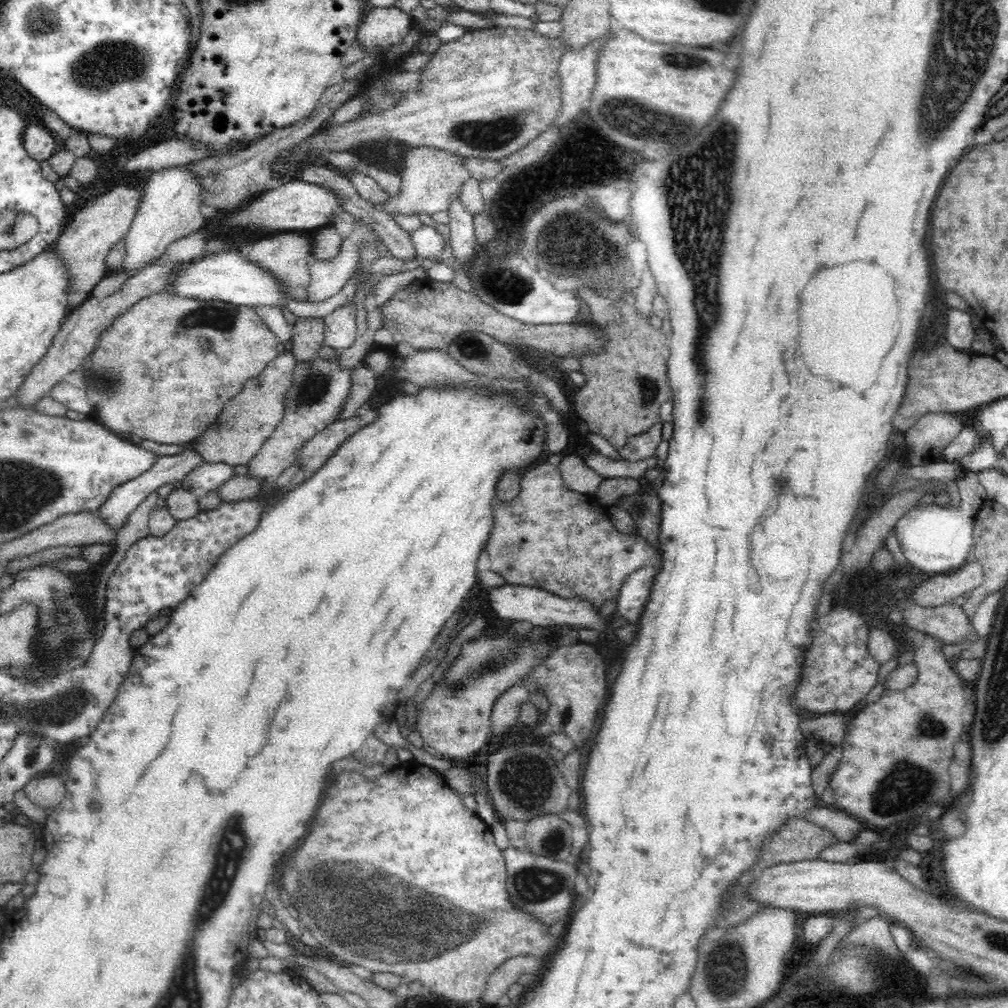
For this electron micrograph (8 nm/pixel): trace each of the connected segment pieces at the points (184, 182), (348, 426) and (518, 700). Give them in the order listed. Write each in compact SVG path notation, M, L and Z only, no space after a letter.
M180 166L158 169L149 172L148 175L144 197L128 233L124 236L125 255L121 262L121 270L140 270L142 266L162 256L172 242L198 232L205 221L199 209L204 203L200 197L204 187L194 173Z
M354 416L354 418L328 423L328 428L324 432L318 432L310 438L310 442L304 446L300 456L295 454L294 464L312 472L317 471L326 462L327 456L350 434L360 430L365 421L363 416Z
M521 684L506 689L500 697L494 701L491 712L491 728L494 734L502 734L519 721L518 713L520 705L529 700L529 689Z

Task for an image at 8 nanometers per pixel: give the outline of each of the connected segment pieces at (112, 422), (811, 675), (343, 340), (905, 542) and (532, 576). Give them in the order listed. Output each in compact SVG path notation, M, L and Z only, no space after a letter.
M168 292L159 293L158 295L147 295L147 298L140 299L135 306L116 318L110 327L100 332L91 354L88 355L92 363L91 368L86 372L80 369L79 372L82 372L88 386L99 395L99 403L95 405L93 418L102 422L106 429L115 434L128 433L143 440L158 442L158 444L187 444L204 432L211 424L210 422L216 420L216 416L222 412L224 404L228 400L232 400L244 388L246 380L258 378L266 366L277 358L276 346L278 343L275 335L260 320L255 310L250 307L234 306L232 303L219 301L180 298L178 295Z
M836 606L830 614L816 618L816 630L812 632L812 646L808 644L801 655L799 673L802 673L800 688L794 696L794 704L800 706L806 712L818 712L818 716L824 712L846 712L850 708L857 708L861 700L870 692L870 689L877 683L878 664L870 658L866 648L868 638L868 626L864 618L848 606Z
M356 304L340 306L324 319L324 342L335 350L344 350L354 344L356 331Z
M970 475L963 476L959 480L961 501L959 505L946 505L945 507L937 503L928 505L915 505L893 526L896 538L899 542L902 554L906 557L909 566L916 566L918 570L934 575L951 575L962 564L966 563L966 558L970 548L974 544L974 537L972 534L973 518L979 510L979 506L987 497L985 488L979 483L978 478Z
M548 462L528 466L520 474L519 493L510 502L494 502L493 510L493 529L484 547L490 558L490 570L500 574L508 584L542 587L562 597L584 595L592 599L592 603L602 606L617 598L626 577L643 568L646 560L654 560L654 567L661 567L656 550L640 537L638 531L628 533L618 529L606 507L593 495L566 488L558 467Z

